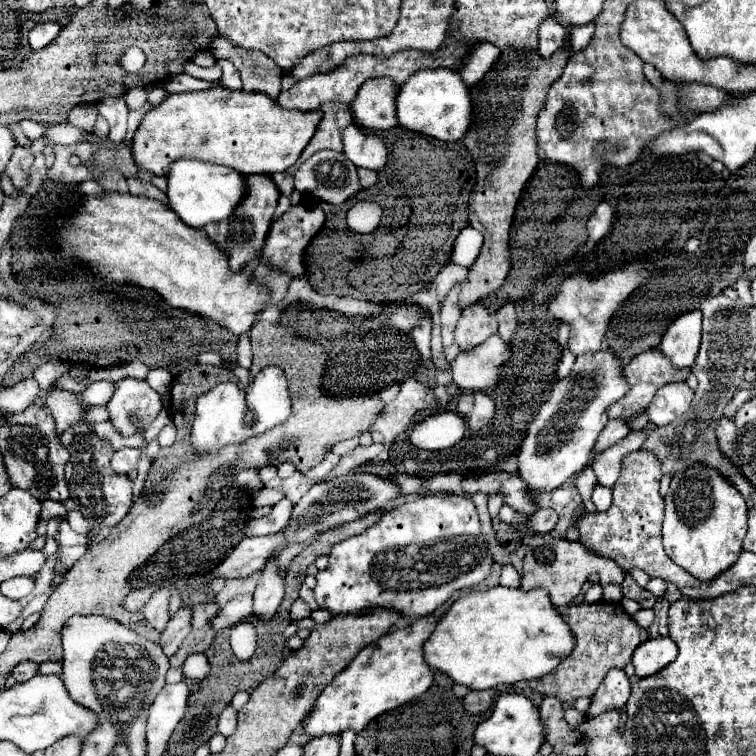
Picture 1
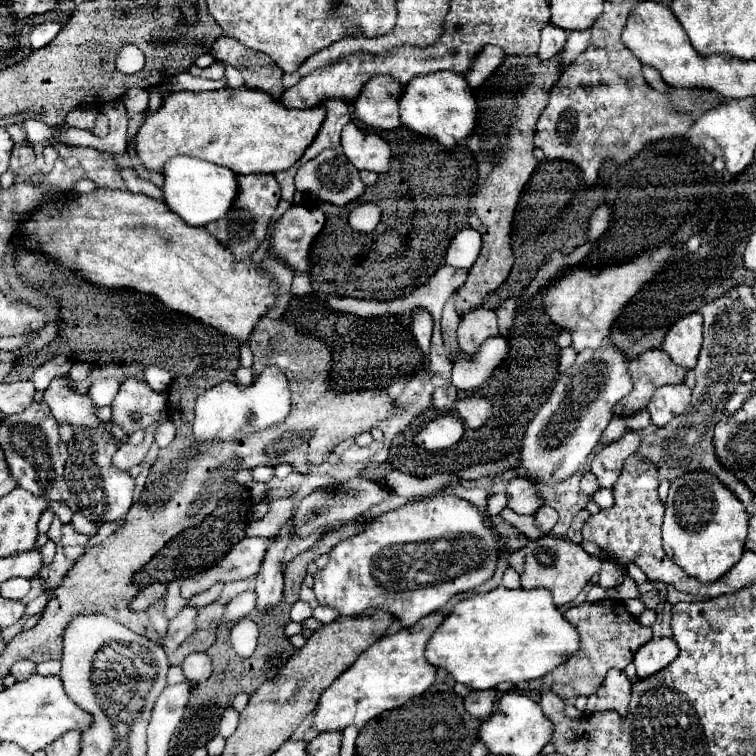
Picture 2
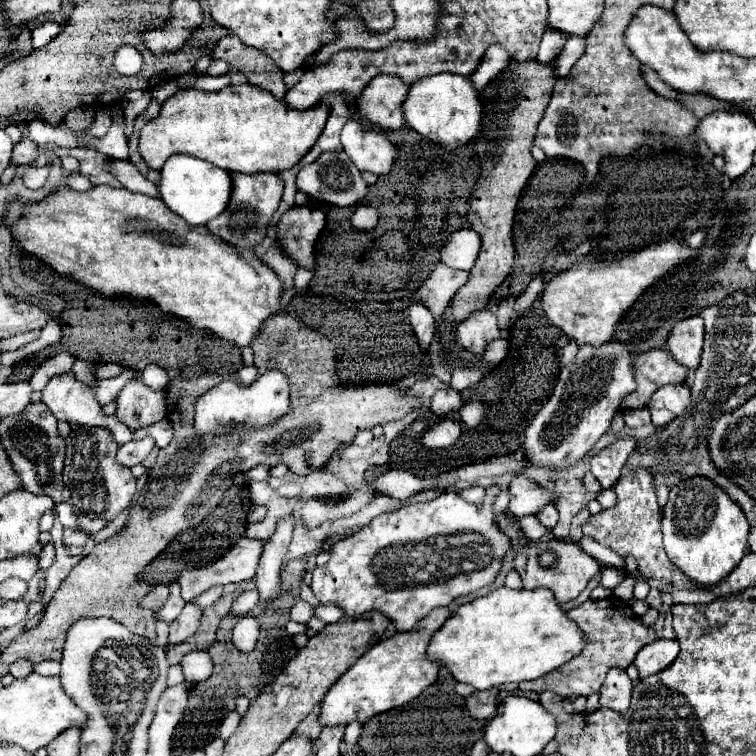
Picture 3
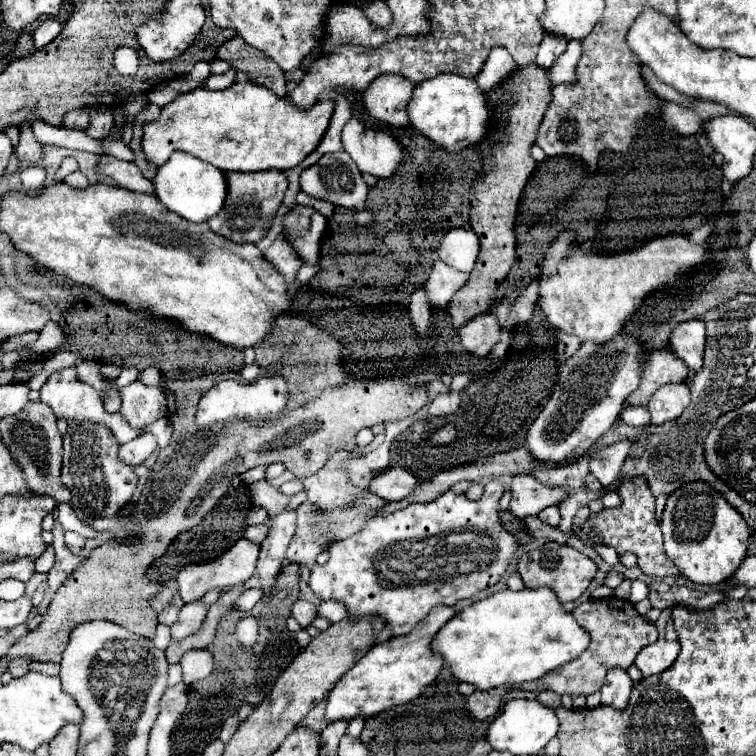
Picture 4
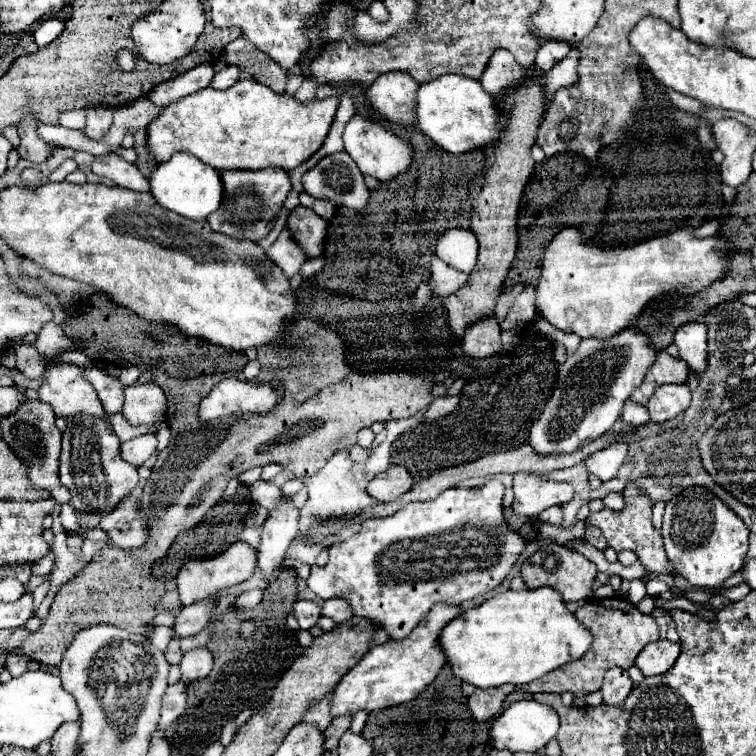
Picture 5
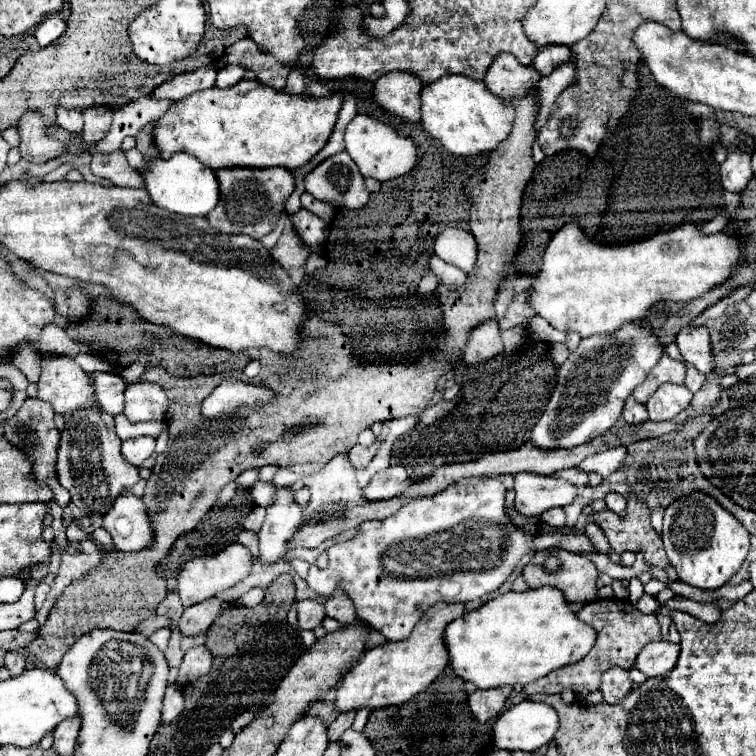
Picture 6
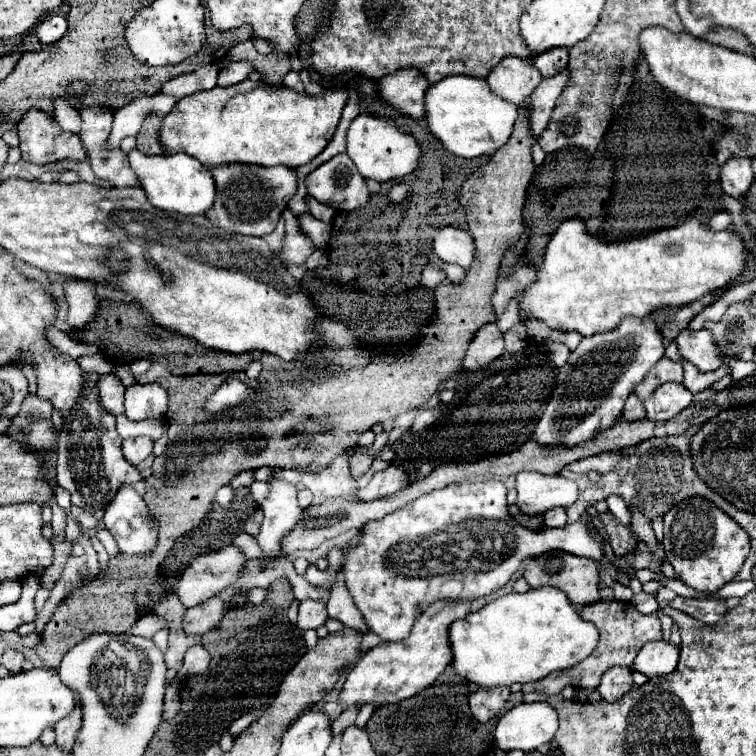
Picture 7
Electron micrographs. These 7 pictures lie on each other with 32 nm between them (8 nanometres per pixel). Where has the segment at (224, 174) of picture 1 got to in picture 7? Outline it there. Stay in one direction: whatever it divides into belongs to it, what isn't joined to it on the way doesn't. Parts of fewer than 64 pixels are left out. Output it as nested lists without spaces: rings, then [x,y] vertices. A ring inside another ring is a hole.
[[[132,150],[128,154],[130,166],[140,182],[140,188],[146,192],[148,202],[154,208],[160,210],[174,210],[180,214],[204,214],[214,200],[214,180],[208,172],[206,166],[202,166],[196,158],[176,152],[176,154],[158,154],[158,156],[148,156],[138,150]]]

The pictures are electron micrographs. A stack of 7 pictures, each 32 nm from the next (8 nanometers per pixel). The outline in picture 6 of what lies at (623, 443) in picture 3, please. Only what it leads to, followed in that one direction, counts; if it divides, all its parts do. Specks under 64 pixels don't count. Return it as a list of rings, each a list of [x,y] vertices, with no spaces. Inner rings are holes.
[[[612,448],[606,452],[598,452],[592,454],[588,458],[584,458],[580,464],[576,464],[574,468],[582,470],[582,472],[596,472],[602,478],[610,476],[612,472],[616,472],[616,468],[620,468],[622,460],[626,456],[626,448]]]

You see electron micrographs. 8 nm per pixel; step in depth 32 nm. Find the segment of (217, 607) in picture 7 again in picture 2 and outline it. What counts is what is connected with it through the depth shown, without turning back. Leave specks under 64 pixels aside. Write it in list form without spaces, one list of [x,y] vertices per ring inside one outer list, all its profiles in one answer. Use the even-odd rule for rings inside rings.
[[[184,606],[182,612],[174,620],[170,620],[170,628],[162,644],[166,654],[174,652],[176,646],[180,646],[196,630],[196,614],[198,614],[198,608]]]

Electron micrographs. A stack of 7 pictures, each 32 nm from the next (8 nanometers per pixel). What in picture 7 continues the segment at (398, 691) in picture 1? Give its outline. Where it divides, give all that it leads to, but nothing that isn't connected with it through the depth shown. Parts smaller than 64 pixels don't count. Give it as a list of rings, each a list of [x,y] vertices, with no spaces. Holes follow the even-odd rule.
[[[438,600],[430,604],[428,610],[424,610],[420,620],[416,620],[408,638],[400,642],[384,642],[368,650],[344,682],[344,688],[338,696],[342,708],[348,708],[352,704],[364,706],[368,702],[376,706],[396,704],[434,684],[434,680],[452,662],[448,628],[454,620],[468,616],[472,612],[470,606],[472,600]]]

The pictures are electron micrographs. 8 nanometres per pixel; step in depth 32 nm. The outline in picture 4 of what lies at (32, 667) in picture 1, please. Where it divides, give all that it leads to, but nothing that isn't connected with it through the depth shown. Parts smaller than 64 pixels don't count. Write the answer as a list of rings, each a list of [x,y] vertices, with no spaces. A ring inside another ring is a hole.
[[[14,658],[14,660],[10,660],[10,664],[8,664],[8,672],[10,672],[14,678],[20,678],[20,676],[28,674],[28,664],[30,664],[28,658]]]

